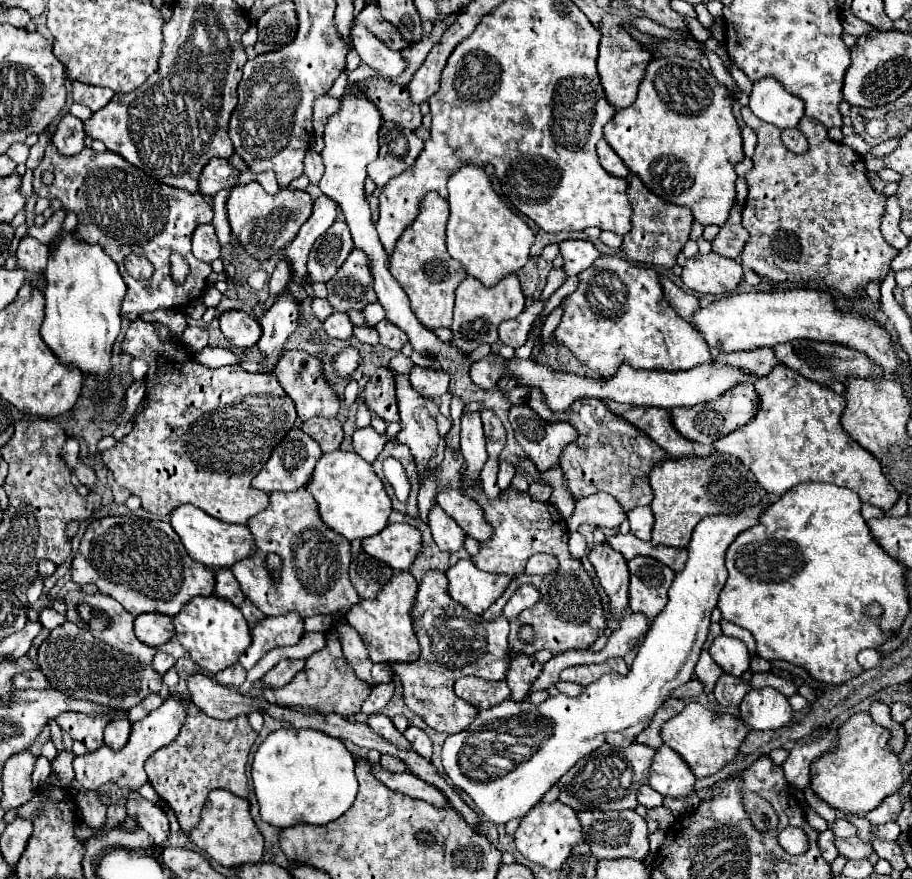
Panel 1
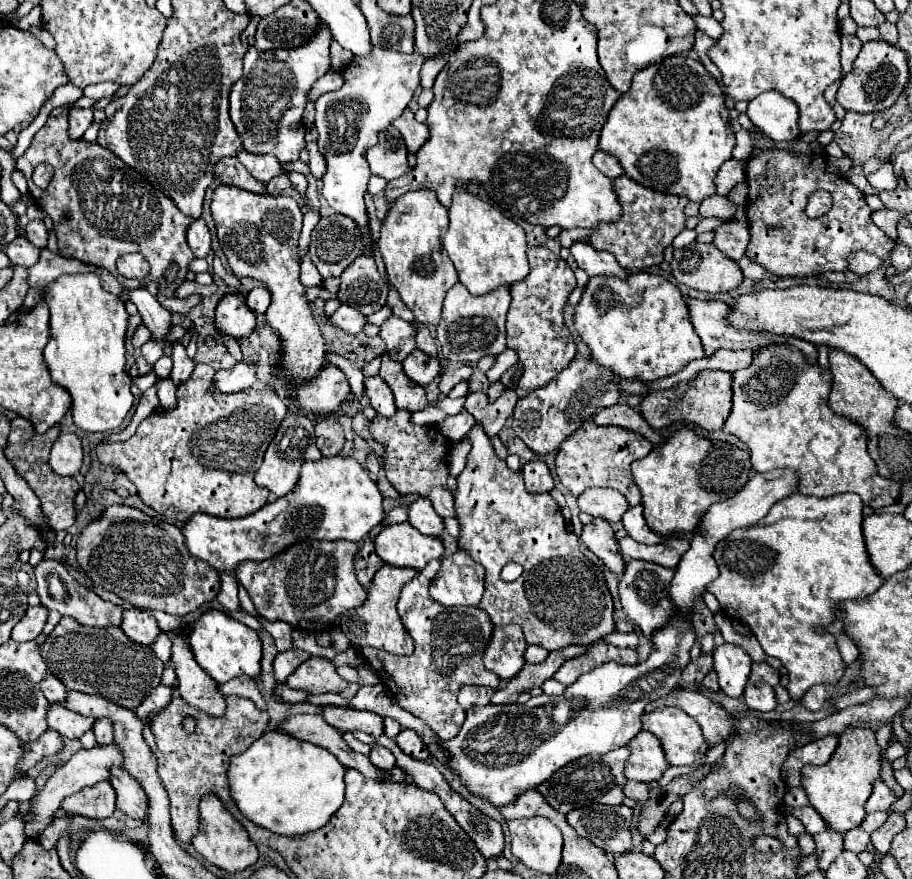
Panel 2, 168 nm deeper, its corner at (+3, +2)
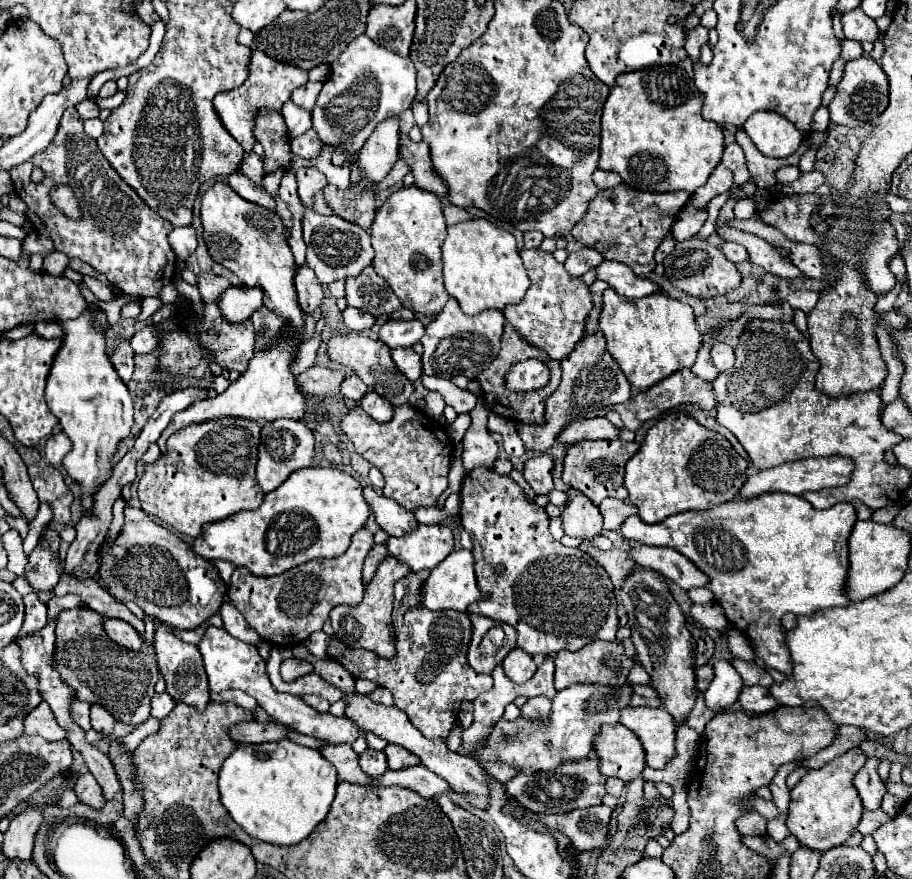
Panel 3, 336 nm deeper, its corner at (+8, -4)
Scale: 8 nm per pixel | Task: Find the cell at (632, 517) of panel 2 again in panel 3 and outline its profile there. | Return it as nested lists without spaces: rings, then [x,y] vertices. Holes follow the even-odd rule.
[[[768,493],[768,495],[756,497],[754,501],[730,501],[726,505],[718,505],[718,507],[706,509],[702,513],[678,513],[674,517],[668,517],[666,521],[660,521],[658,525],[646,525],[646,523],[642,523],[642,519],[638,515],[634,515],[634,517],[628,517],[622,523],[620,533],[628,541],[640,541],[644,545],[654,545],[654,547],[672,547],[672,549],[680,551],[684,557],[688,557],[708,577],[706,589],[710,589],[714,593],[714,601],[724,609],[726,619],[752,641],[754,651],[756,651],[756,657],[760,657],[768,667],[772,667],[772,669],[776,669],[776,671],[780,671],[784,675],[790,675],[792,669],[794,669],[794,665],[792,665],[790,649],[786,645],[786,629],[782,627],[782,617],[786,613],[794,613],[798,617],[802,617],[802,615],[814,615],[818,609],[828,609],[828,607],[838,607],[838,605],[840,607],[846,607],[846,605],[852,603],[852,599],[846,593],[846,579],[848,579],[848,537],[852,533],[854,523],[856,523],[856,509],[850,503],[838,503],[834,507],[830,507],[830,509],[814,509],[806,499],[802,499],[798,495]]]

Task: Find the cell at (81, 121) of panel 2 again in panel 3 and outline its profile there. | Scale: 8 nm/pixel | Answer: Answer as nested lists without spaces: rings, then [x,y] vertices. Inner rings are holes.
[[[82,101],[82,103],[78,103],[76,105],[76,111],[78,111],[78,115],[86,121],[86,119],[92,119],[92,117],[98,117],[98,113],[100,113],[100,109],[96,107],[96,103],[94,101]]]

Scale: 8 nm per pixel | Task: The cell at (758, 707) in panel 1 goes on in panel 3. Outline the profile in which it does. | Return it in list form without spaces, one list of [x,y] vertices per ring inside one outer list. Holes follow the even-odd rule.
[[[744,687],[740,697],[738,697],[738,703],[742,705],[742,709],[746,713],[768,713],[772,709],[778,707],[778,703],[774,701],[774,697],[770,695],[768,689],[762,689],[762,687]]]

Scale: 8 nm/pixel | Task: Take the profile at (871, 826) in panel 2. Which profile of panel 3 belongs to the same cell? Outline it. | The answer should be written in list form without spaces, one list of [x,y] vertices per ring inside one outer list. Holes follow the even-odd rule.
[[[878,809],[878,811],[864,811],[864,817],[862,817],[860,825],[858,825],[858,831],[860,831],[862,835],[870,835],[870,833],[874,833],[880,825],[884,825],[886,821],[890,821],[890,817],[888,817],[882,809]]]

